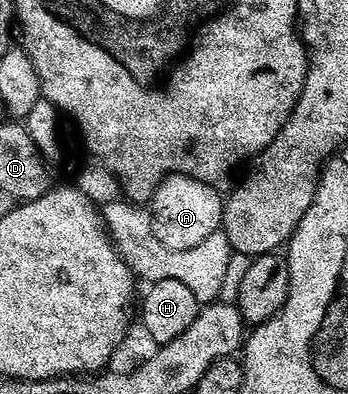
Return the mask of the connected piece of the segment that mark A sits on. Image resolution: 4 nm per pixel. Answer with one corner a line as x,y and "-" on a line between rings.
168,174
167,178
155,189
149,204
152,212
154,230
157,236
167,242
173,249
187,250
201,244
209,235
220,229
223,216
223,200
220,189
205,184
195,177
184,174

